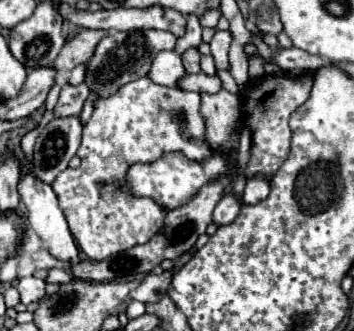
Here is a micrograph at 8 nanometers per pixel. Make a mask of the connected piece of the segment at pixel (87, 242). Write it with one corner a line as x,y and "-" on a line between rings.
140,77
124,87
108,99
100,99
94,107
94,113
84,127
82,143
78,149
78,157
82,159
78,169
62,171
56,181
52,183
54,193
58,195
58,203
66,215
68,227
80,245
80,249
86,253
90,261
102,261
110,255
116,255
120,251
128,251
134,245
148,243
160,229
166,219
166,207
154,203
150,197
138,197
128,189
126,171
134,163
154,163
164,153
180,151
190,161
206,161
212,155
212,149
208,145
206,133
206,121
200,113
202,99
198,93
182,91
178,87
162,87
158,83
150,83
148,77

